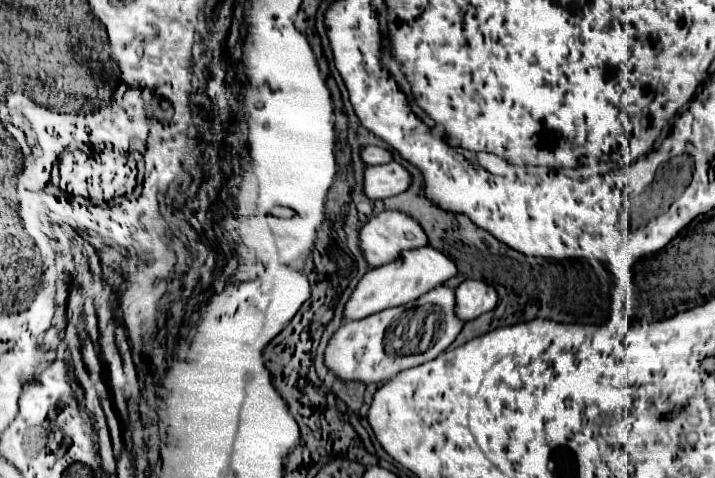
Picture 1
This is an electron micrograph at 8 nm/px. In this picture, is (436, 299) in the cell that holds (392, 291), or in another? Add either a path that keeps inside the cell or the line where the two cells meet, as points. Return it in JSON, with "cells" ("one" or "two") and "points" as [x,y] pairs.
{"cells":"two","points":[[342,323],[367,318],[367,316],[387,310],[387,308],[407,305],[409,302],[423,296],[423,294],[434,290],[437,286],[445,285]]}

